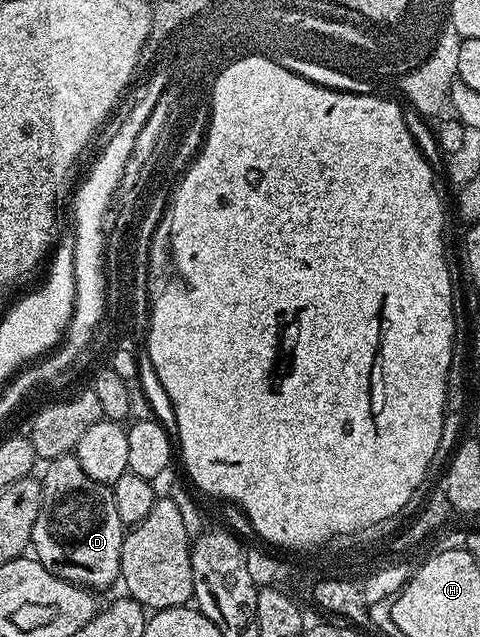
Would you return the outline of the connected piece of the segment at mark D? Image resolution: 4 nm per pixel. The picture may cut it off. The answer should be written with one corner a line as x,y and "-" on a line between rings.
73,453
49,459
46,475
41,475
42,503
40,516
32,528
30,546
33,557
57,578
68,580
95,592
119,581
120,552
124,527
120,512
116,512
113,489
105,482
97,482
80,468
80,460

